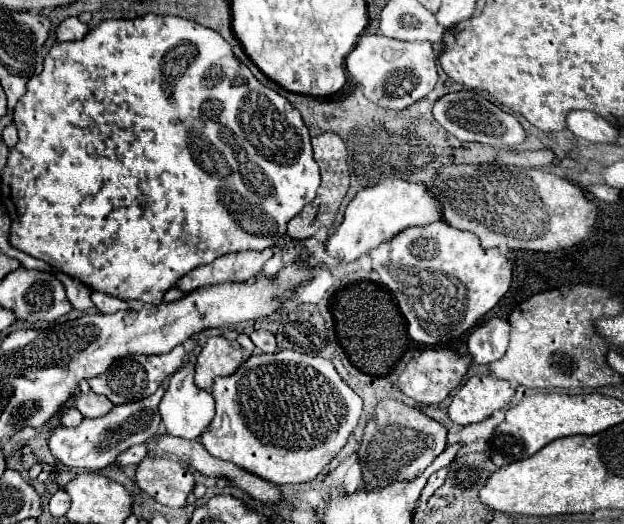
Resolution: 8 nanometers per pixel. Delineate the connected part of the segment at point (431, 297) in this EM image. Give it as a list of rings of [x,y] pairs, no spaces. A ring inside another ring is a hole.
[[[446,222],[408,228],[390,242],[374,248],[370,258],[374,270],[380,274],[382,284],[390,288],[398,300],[398,306],[408,322],[410,338],[420,346],[444,346],[452,340],[458,340],[500,302],[512,282],[512,262],[504,254],[500,254],[496,248],[482,248],[478,236],[452,228]]]

